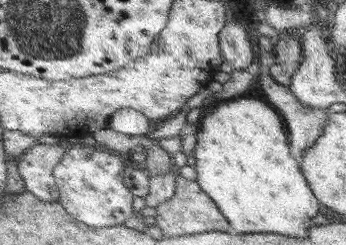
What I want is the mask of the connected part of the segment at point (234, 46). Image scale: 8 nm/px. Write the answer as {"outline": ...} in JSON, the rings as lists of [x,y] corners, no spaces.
{"outline":[[[228,23],[219,34],[224,61],[236,70],[257,65],[256,49],[252,46],[248,30],[240,24]]]}

